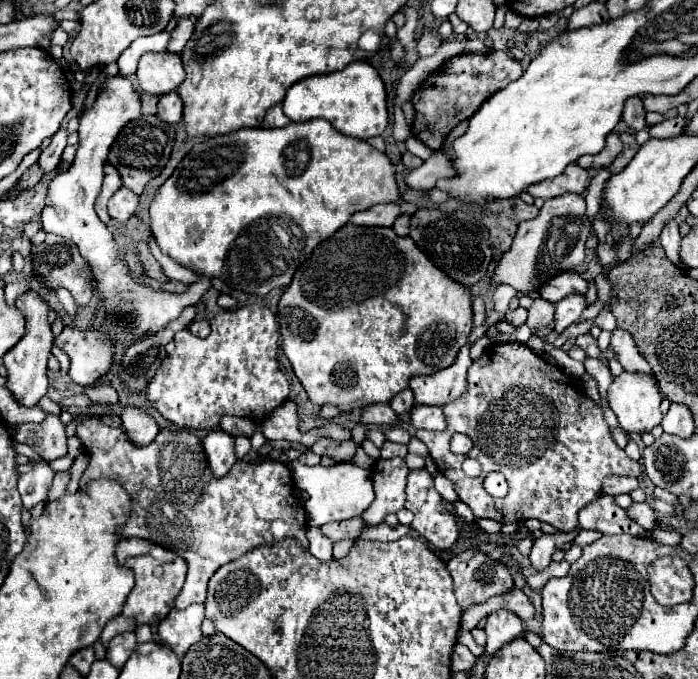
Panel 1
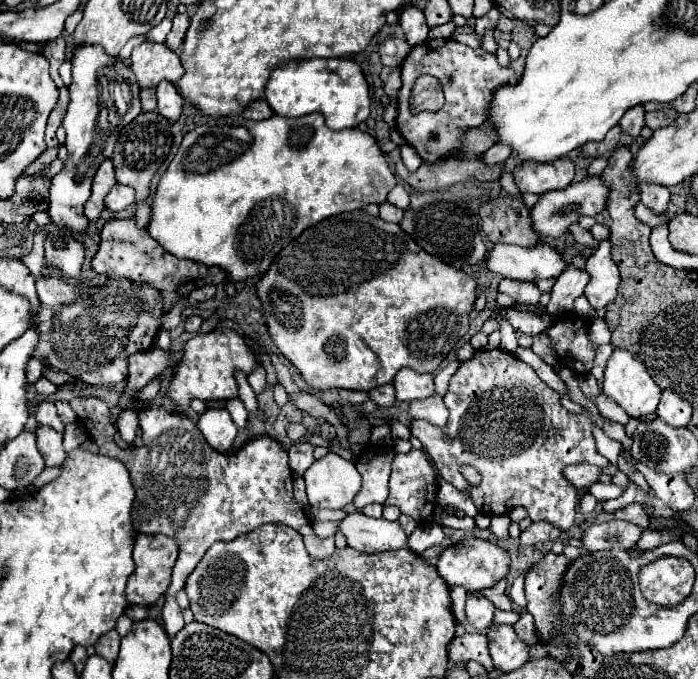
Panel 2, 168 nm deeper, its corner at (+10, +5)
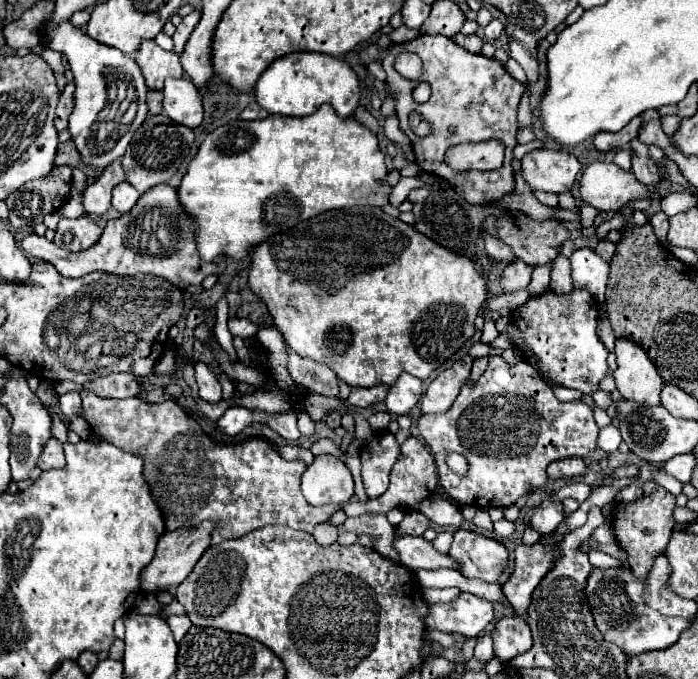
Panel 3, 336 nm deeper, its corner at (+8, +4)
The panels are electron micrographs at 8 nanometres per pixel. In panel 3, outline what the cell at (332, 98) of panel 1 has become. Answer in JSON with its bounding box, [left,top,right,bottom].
[254,53,360,117]

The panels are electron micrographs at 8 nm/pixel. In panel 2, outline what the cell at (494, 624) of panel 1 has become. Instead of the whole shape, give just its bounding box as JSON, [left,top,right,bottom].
[466,596,496,630]

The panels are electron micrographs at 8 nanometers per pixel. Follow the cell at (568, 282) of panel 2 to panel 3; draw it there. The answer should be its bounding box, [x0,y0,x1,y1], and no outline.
[570,249,610,303]

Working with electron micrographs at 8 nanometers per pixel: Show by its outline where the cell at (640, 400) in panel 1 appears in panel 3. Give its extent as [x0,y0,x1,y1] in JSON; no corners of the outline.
[614,337,664,405]

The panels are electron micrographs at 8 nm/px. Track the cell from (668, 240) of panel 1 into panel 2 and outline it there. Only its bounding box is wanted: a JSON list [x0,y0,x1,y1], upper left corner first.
[640,188,670,214]

